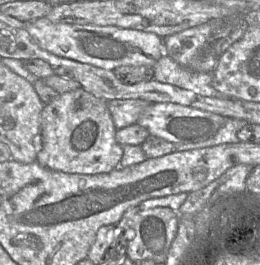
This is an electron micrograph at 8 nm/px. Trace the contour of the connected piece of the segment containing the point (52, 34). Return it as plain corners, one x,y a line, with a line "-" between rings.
46,16
25,23
32,39
44,50
63,58
90,64
106,70
120,66
151,66
164,54
163,39
150,32
117,26
53,23

